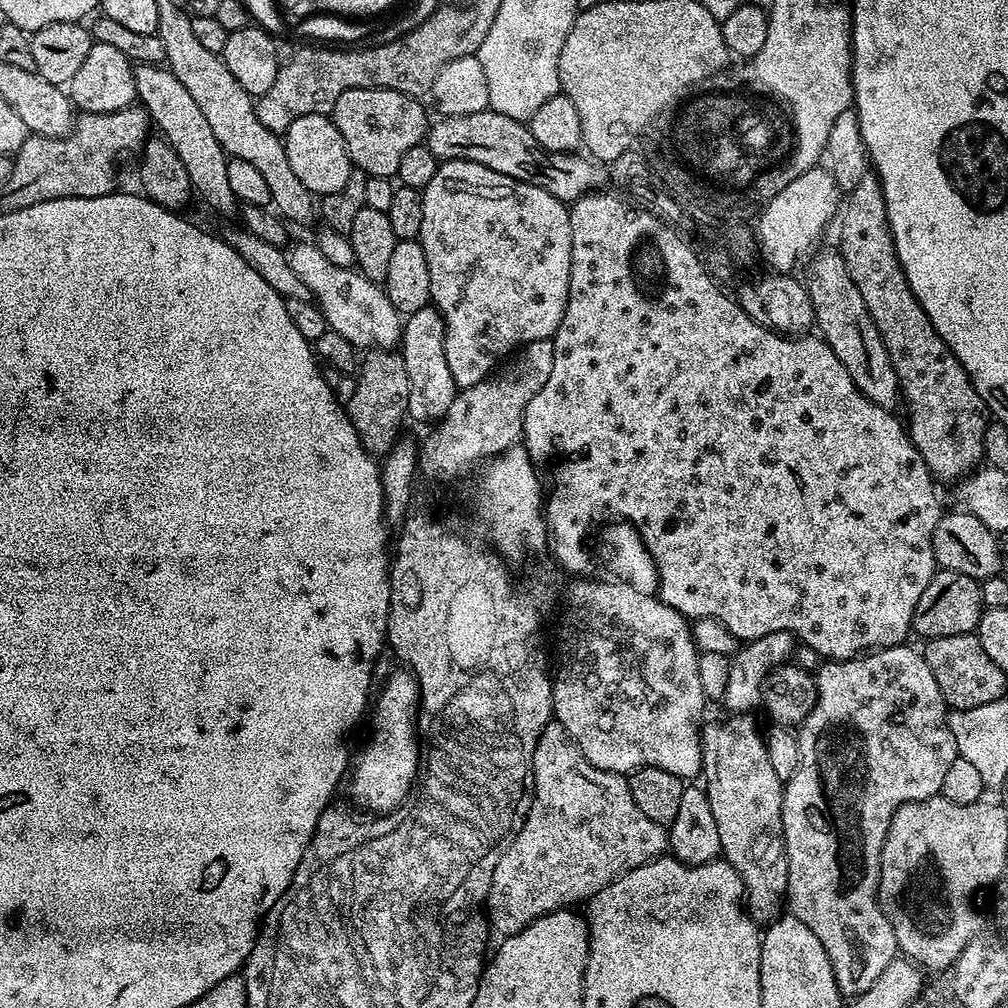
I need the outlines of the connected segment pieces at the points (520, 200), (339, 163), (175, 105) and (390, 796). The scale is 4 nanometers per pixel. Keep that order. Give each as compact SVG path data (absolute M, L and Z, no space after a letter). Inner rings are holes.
M465 160L443 161L437 167L434 178L430 178L428 185L423 188L422 195L424 201L422 202L422 230L419 241L426 254L426 266L430 270L431 303L436 311L444 317L446 366L450 366L450 374L454 374L457 389L469 388L492 375L497 371L501 361L511 357L524 345L535 340L551 340L556 335L558 326L562 322L562 314L566 310L568 287L570 286L570 266L572 265L570 222L572 213L565 201L554 198L554 194L546 194L546 190L542 190L538 186L530 186L526 182L515 180L506 174L498 174L478 162L466 162Z
M302 114L302 118L294 118L290 126L282 133L286 158L290 158L290 167L294 169L294 175L317 197L323 198L342 190L350 178L353 170L353 162L350 154L346 150L346 142L342 142L342 134L338 134L338 126L332 121L331 115L322 114Z
M138 64L134 67L134 82L139 103L147 108L148 116L161 137L174 146L174 154L182 158L182 166L186 166L186 174L190 174L192 191L201 196L220 216L228 216L237 211L238 201L234 190L230 190L230 181L226 166L230 159L222 150L218 138L214 138L210 130L210 122L206 122L202 109L194 103L194 98L174 78L167 66L159 64Z
M399 670L400 672L396 672L392 677L389 678L388 681L384 684L384 689L380 692L380 697L375 697L374 707L371 709L372 712L372 733L368 736L368 745L364 748L364 753L360 756L360 761L355 761L354 767L350 772L350 780L352 776L352 796L357 800L359 807L363 809L365 813L368 814L383 814L386 812L393 812L399 804L404 803L405 800L409 799L410 793L412 791L412 786L416 782L416 773L420 770L420 754L422 751L421 741L418 739L418 713L420 712L420 686L416 682L415 676L412 675L411 672L407 670Z

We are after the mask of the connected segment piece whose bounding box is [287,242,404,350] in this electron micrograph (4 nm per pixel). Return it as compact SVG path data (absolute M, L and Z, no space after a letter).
M314 242L294 244L287 249L290 267L302 278L302 282L306 282L311 299L319 303L324 317L328 319L329 329L342 334L342 338L358 350L395 349L404 333L404 320L383 287L366 279L355 267L334 266L334 262L330 262L330 258L326 258Z

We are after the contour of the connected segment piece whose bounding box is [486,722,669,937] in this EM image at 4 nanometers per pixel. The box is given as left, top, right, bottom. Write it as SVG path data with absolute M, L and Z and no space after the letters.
M555 722L548 724L538 738L538 746L532 759L532 809L524 823L524 829L510 842L506 854L494 866L494 878L486 901L488 923L500 931L501 937L512 936L535 922L548 912L576 906L576 903L591 900L598 890L610 886L620 876L656 860L669 851L668 828L646 818L638 810L628 785L629 777L618 772L598 770L578 750L568 737L568 731Z

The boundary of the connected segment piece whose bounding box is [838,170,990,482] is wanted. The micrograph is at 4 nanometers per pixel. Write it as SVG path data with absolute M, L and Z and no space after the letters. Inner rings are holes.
M870 170L862 178L862 182L858 182L858 186L854 186L847 193L838 216L839 224L838 251L846 262L846 270L850 270L850 278L854 278L854 286L858 286L858 294L862 294L862 302L866 302L866 310L870 310L870 318L874 318L874 326L878 326L878 334L882 334L882 342L890 354L894 374L900 383L903 407L908 407L908 437L914 442L918 454L922 454L926 466L937 481L959 481L984 460L984 435L986 426L990 423L990 413L966 370L946 346L944 339L934 330L926 310L922 310L918 298L914 298L906 282L906 274L898 262L892 231L888 225L886 198L880 185L880 177L875 171Z

